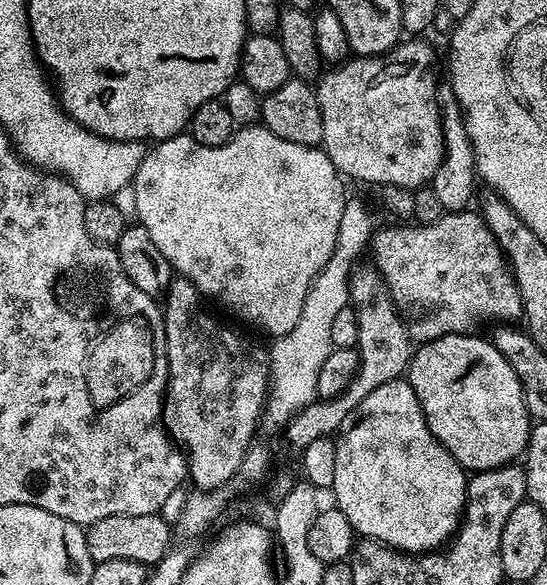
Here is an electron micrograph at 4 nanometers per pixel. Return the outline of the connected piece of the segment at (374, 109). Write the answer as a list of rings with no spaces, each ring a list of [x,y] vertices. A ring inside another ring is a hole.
[[[407,40],[401,41],[396,49],[389,50],[383,56],[374,58],[363,56],[349,57],[343,62],[325,69],[318,79],[315,92],[316,99],[320,105],[320,111],[322,112],[322,128],[324,129],[322,149],[345,179],[357,178],[360,182],[376,182],[375,185],[377,187],[385,186],[386,184],[398,184],[399,186],[407,186],[409,188],[424,188],[431,183],[434,172],[438,172],[438,164],[442,164],[444,159],[444,133],[440,123],[440,102],[436,98],[438,81],[436,82],[436,74],[432,71],[432,61],[435,60],[436,54],[432,51],[430,43],[420,42],[424,40],[408,41],[412,42],[407,42]]]

